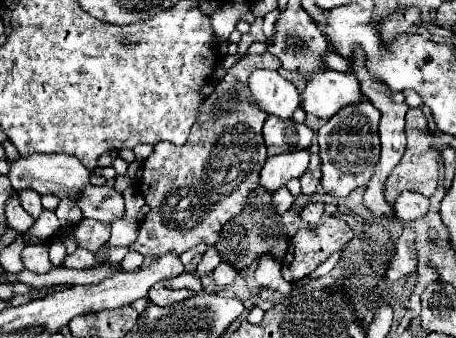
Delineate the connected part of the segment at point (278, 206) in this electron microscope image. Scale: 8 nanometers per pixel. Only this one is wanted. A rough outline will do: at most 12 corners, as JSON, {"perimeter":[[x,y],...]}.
{"perimeter":[[287,187],[273,193],[273,207],[285,213],[293,205],[293,195]]}

